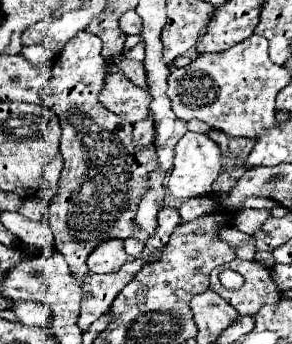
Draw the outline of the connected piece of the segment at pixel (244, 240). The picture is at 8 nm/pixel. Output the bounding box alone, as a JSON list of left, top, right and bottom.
[219,228,257,260]

